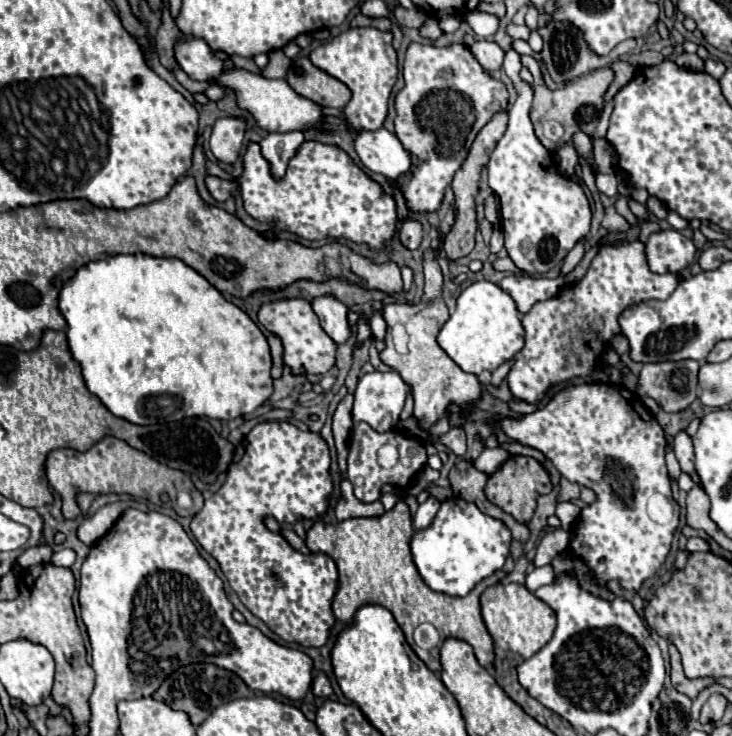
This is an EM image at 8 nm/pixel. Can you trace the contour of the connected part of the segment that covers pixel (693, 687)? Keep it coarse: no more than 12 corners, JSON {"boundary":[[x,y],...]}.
{"boundary":[[669,644],[671,682],[677,692],[695,698],[713,678],[687,678],[681,656]]}

